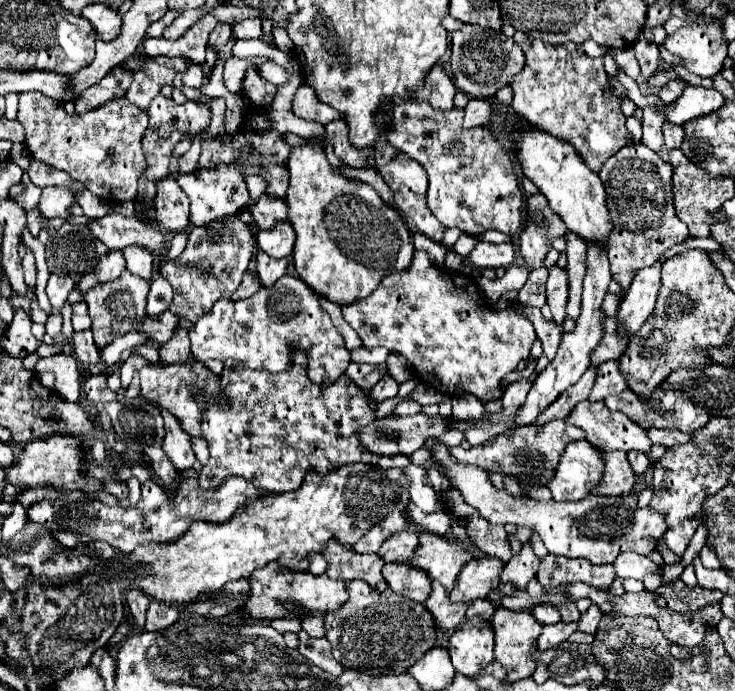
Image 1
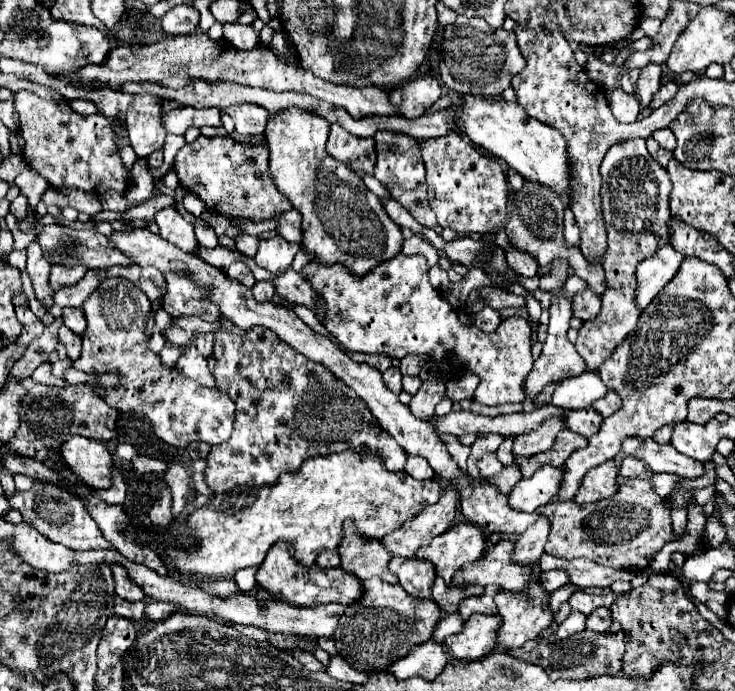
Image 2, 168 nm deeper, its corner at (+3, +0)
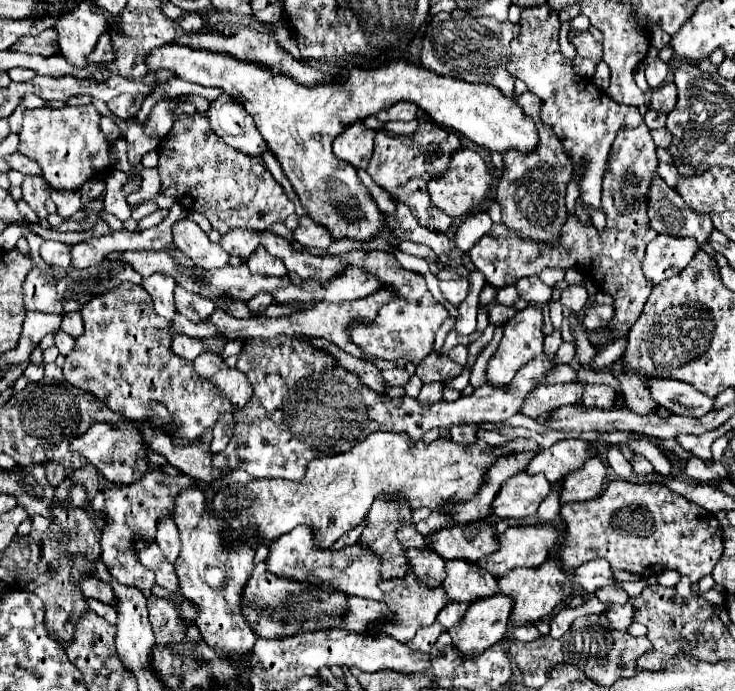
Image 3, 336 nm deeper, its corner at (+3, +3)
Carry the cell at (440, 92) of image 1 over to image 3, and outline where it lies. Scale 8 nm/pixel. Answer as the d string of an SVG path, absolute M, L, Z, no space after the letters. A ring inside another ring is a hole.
M395 103L389 109L383 109L375 115L379 121L387 123L387 121L413 121L417 117L417 105L415 103Z

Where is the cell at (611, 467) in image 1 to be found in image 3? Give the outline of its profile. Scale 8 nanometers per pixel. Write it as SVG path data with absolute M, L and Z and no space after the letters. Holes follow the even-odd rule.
M599 457L589 459L583 469L563 479L563 491L559 495L559 503L565 505L571 501L587 501L599 497L605 487L605 477L607 477L605 463Z

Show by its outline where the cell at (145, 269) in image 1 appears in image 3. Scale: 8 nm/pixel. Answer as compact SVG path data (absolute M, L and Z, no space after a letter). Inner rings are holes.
M155 273L155 275L143 279L143 289L151 295L155 313L159 317L165 317L167 321L171 321L175 317L175 305L173 305L175 281L173 281L173 277Z

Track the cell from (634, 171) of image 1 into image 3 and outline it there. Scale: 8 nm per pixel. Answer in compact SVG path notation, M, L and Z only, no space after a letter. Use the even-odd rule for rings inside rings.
M641 123L633 129L621 129L611 147L607 171L621 177L605 177L603 179L603 209L607 213L607 225L603 233L590 230L592 223L584 223L575 213L567 213L565 229L561 229L561 241L557 245L543 245L539 241L527 241L519 233L513 233L505 223L495 223L489 233L485 233L469 251L473 265L485 275L495 287L505 287L517 283L521 277L539 275L545 267L559 269L581 269L589 279L593 279L595 287L615 299L617 319L612 319L603 329L595 331L599 336L609 334L609 342L621 339L639 318L639 313L653 291L649 279L641 273L641 261L645 255L645 247L657 233L647 223L647 203L645 197L649 193L651 175L657 171L655 145L649 135L649 127Z

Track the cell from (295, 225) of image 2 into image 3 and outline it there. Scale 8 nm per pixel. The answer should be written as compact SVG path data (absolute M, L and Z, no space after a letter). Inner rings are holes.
M303 215L295 229L295 241L299 241L303 247L327 249L331 243L335 243L335 237L323 225L317 225L311 217Z

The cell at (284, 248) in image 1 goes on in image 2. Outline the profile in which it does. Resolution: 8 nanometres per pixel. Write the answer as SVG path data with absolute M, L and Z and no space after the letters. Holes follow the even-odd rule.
M277 236L259 242L255 262L269 272L285 272L291 266L297 252L299 252L299 244L287 242L285 238Z

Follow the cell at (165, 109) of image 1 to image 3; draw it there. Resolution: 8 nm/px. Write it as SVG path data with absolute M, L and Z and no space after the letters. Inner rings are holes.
M221 93L215 101L211 101L207 115L211 129L231 147L255 157L263 157L263 153L269 151L265 139L253 125L253 117L249 117L245 107L239 101L233 101L227 93Z

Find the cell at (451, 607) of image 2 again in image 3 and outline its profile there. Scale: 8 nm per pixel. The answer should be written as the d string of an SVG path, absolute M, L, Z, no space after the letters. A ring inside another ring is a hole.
M449 561L443 587L451 601L477 601L497 593L497 577L477 569L471 561Z

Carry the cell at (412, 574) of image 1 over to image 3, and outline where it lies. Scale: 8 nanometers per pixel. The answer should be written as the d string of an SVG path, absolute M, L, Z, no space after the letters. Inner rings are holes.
M407 549L405 555L421 583L425 583L427 587L441 585L441 581L445 579L445 561L437 553L433 553L433 549L427 549L427 553L423 549Z

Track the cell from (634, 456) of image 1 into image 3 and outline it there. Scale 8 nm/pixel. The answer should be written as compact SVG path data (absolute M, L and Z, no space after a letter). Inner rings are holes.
M635 455L635 459L631 461L631 465L633 465L635 475L647 475L647 473L653 471L653 465L643 455Z

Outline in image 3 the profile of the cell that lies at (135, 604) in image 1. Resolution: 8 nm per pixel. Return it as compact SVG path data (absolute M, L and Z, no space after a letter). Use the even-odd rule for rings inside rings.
M151 469L145 473L143 479L135 481L133 485L105 485L103 495L105 495L105 527L101 529L101 559L109 567L111 575L123 583L131 585L137 589L151 589L155 585L155 573L147 567L143 567L137 561L137 543L145 541L151 545L155 541L155 527L161 521L161 517L171 517L175 509L175 497L191 487L197 485L191 477L187 475L165 475L161 469Z

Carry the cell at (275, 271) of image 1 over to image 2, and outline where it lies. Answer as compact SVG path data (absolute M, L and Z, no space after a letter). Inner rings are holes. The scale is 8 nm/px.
M261 280L261 282L255 282L253 286L253 296L259 300L259 302L269 302L273 300L275 292L273 292L273 282L271 280Z

